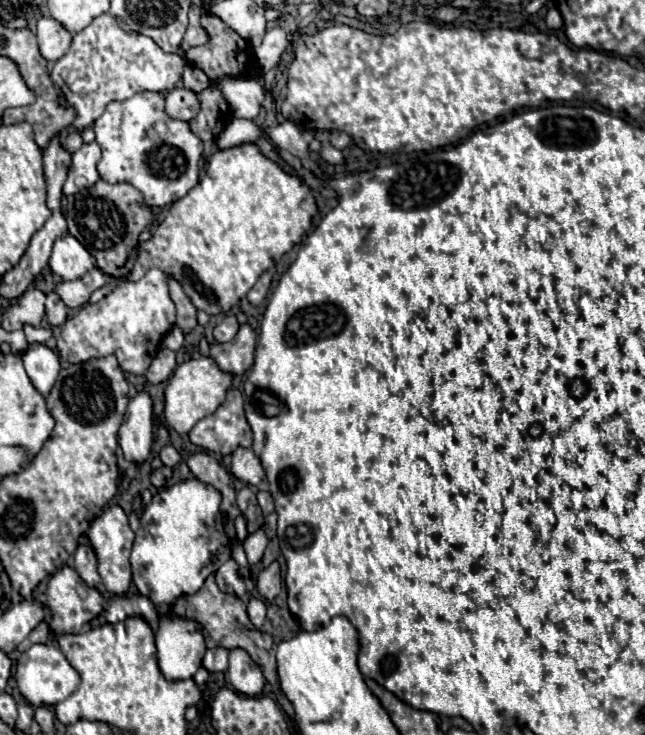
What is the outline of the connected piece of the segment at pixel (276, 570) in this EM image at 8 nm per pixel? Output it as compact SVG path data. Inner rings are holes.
M272 562L268 568L264 568L256 576L256 590L268 602L272 602L280 594L280 590L282 590L282 576L280 576L280 564L278 562Z

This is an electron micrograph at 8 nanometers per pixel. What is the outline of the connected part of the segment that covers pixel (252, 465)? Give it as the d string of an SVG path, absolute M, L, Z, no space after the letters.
M236 448L236 452L232 454L232 474L244 484L258 486L260 482L264 482L262 464L250 448Z

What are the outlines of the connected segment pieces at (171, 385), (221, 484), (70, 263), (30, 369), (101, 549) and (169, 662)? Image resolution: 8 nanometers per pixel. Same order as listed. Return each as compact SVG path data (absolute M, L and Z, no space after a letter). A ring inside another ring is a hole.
M190 358L184 364L176 366L176 370L172 372L164 388L166 424L182 436L188 434L200 418L204 418L206 414L212 414L224 402L224 396L230 384L232 384L232 376L222 372L212 358Z
M198 452L192 454L188 458L188 468L190 472L204 484L214 486L220 496L222 496L222 504L220 504L220 512L228 518L234 520L240 516L240 510L236 508L236 492L234 492L234 484L232 478L228 476L228 472L216 462L216 458L212 458L206 452Z
M64 234L54 242L50 268L62 280L78 280L80 276L84 276L84 272L92 270L94 266L94 256L72 234Z
M32 344L24 354L24 368L28 378L32 380L34 388L42 394L48 396L52 390L52 384L56 382L56 376L60 372L60 358L44 344Z
M108 506L98 518L90 522L88 528L88 540L90 546L98 558L98 574L102 578L102 584L110 594L124 594L130 588L132 572L130 572L130 550L134 542L134 532L128 526L128 516L120 506Z
M172 616L160 618L156 632L158 668L166 680L188 680L202 666L206 652L204 634L194 620Z

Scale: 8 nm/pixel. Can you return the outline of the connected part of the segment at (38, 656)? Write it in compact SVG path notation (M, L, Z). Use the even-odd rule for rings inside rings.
M32 644L26 652L16 660L16 684L20 694L34 706L54 706L60 700L66 700L80 684L80 676L76 670L64 660L64 654L54 644Z

